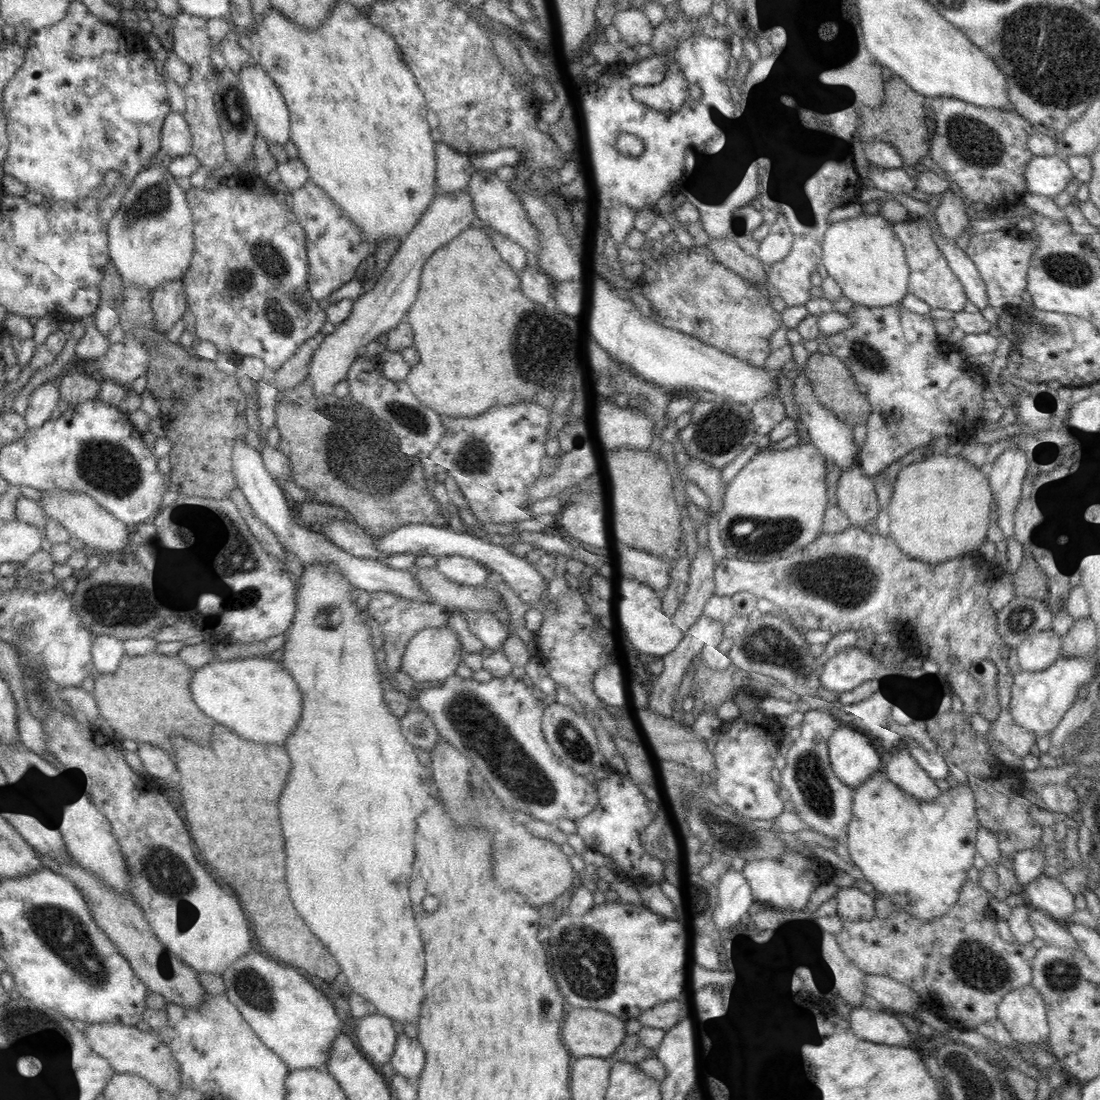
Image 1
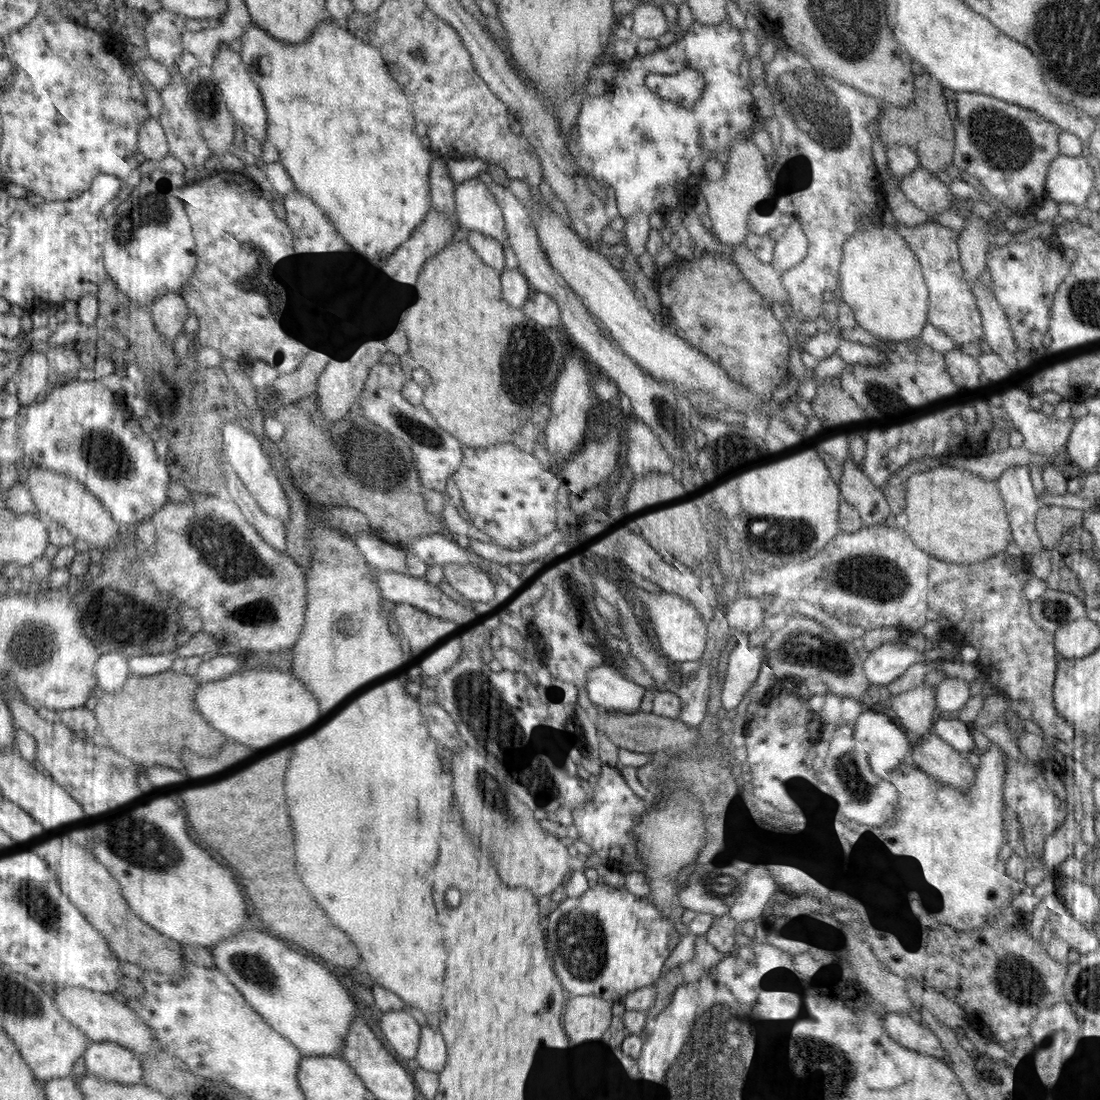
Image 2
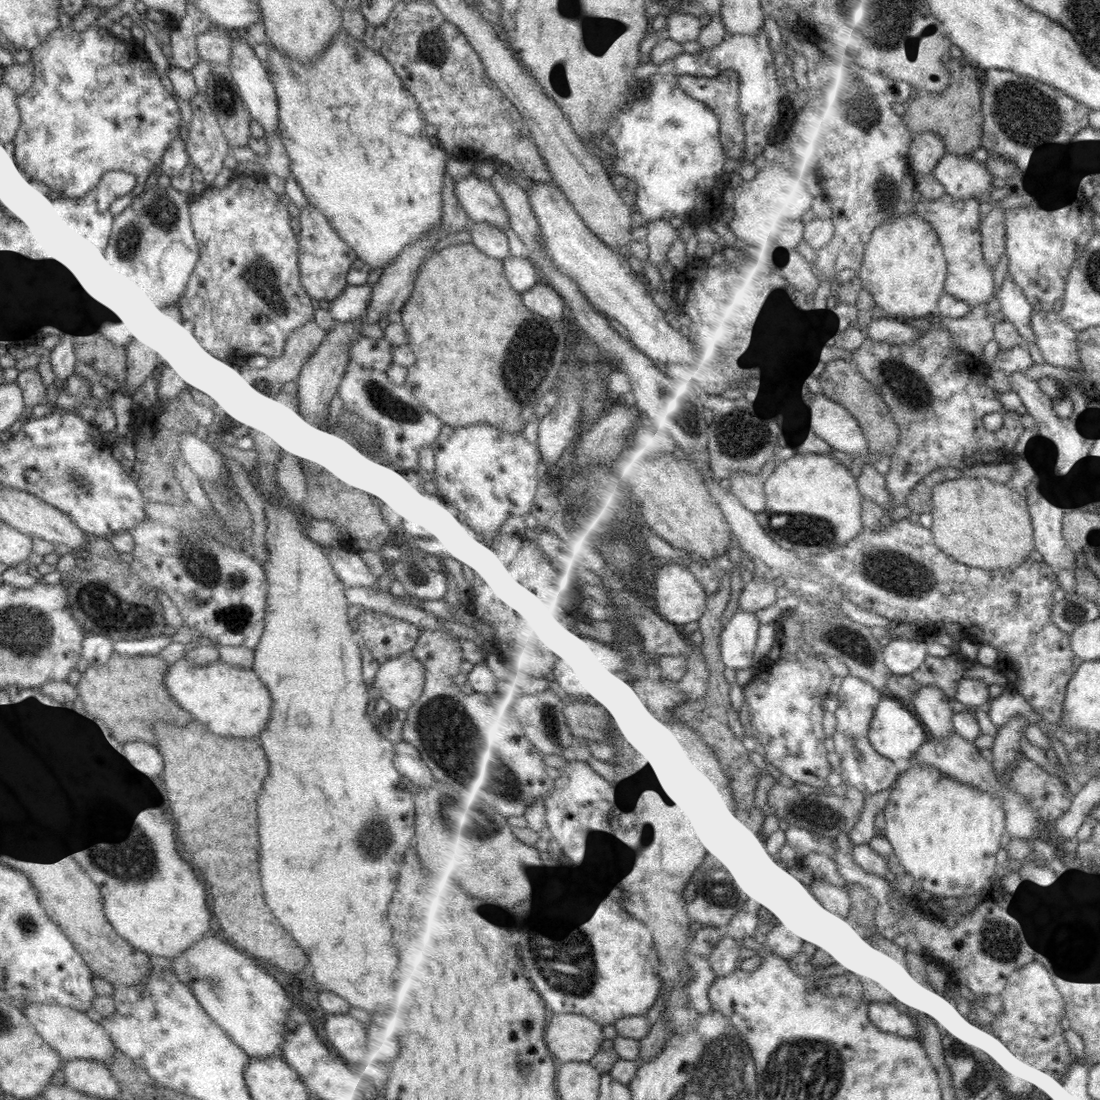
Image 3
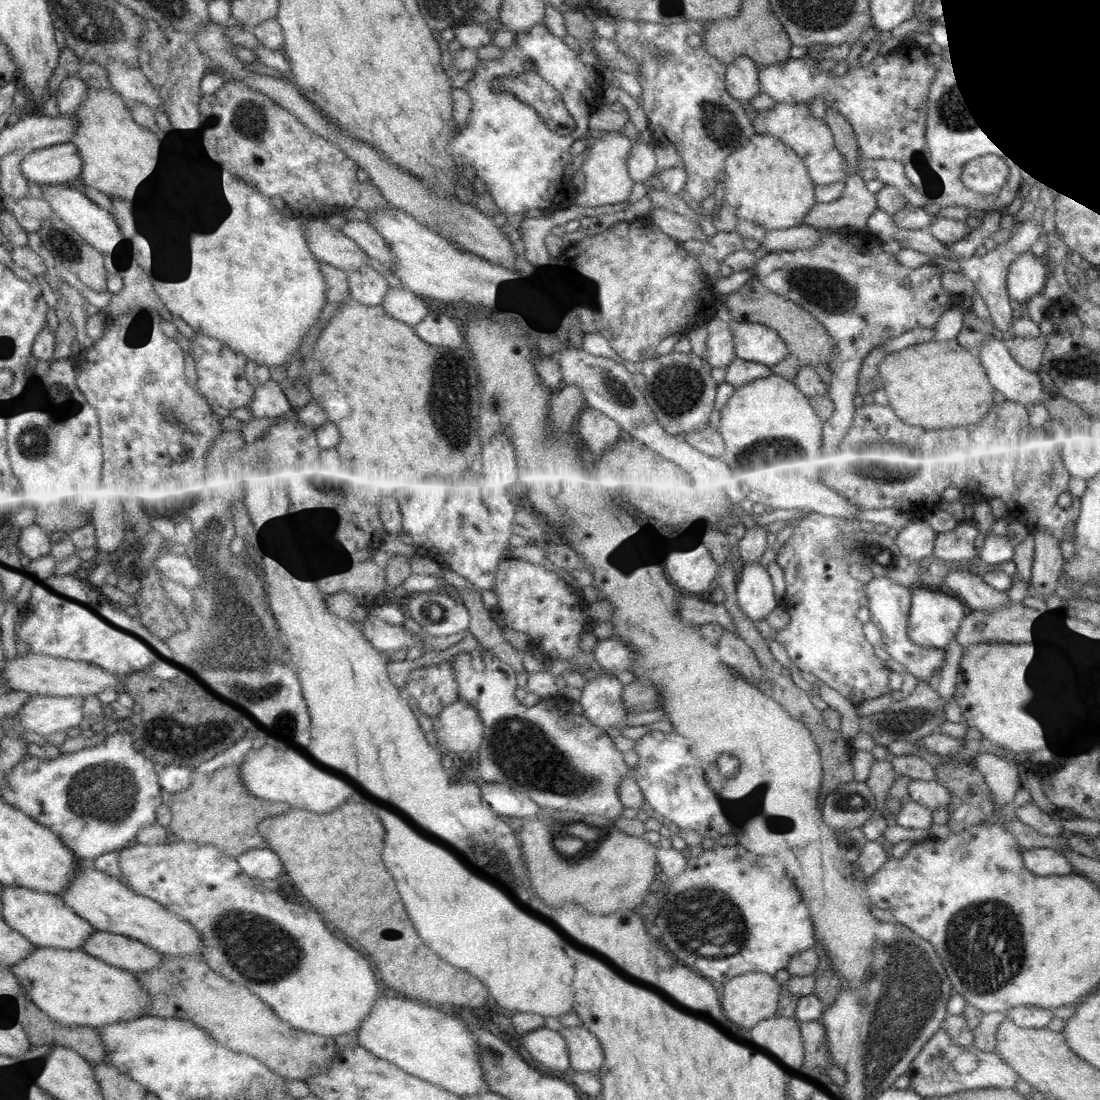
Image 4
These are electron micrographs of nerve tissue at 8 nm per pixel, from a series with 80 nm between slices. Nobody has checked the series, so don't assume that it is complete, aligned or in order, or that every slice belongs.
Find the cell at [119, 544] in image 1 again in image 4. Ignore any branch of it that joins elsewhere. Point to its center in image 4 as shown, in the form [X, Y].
[35, 675]

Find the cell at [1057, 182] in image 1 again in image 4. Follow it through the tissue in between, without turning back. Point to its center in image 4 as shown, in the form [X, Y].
[890, 7]

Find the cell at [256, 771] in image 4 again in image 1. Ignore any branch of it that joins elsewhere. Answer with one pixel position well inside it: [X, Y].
[253, 695]

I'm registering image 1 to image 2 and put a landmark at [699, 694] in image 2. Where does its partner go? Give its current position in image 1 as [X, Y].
[669, 686]

